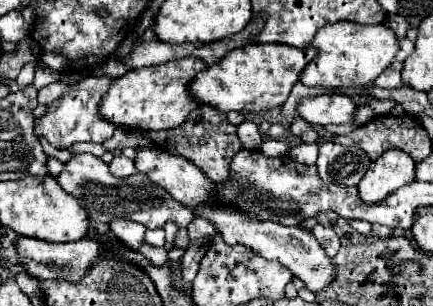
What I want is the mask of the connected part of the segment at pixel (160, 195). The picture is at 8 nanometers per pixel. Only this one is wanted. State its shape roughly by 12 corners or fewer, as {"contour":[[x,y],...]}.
{"contour":[[87,153],[57,181],[89,219],[159,229],[195,217],[143,173],[117,179]]}

